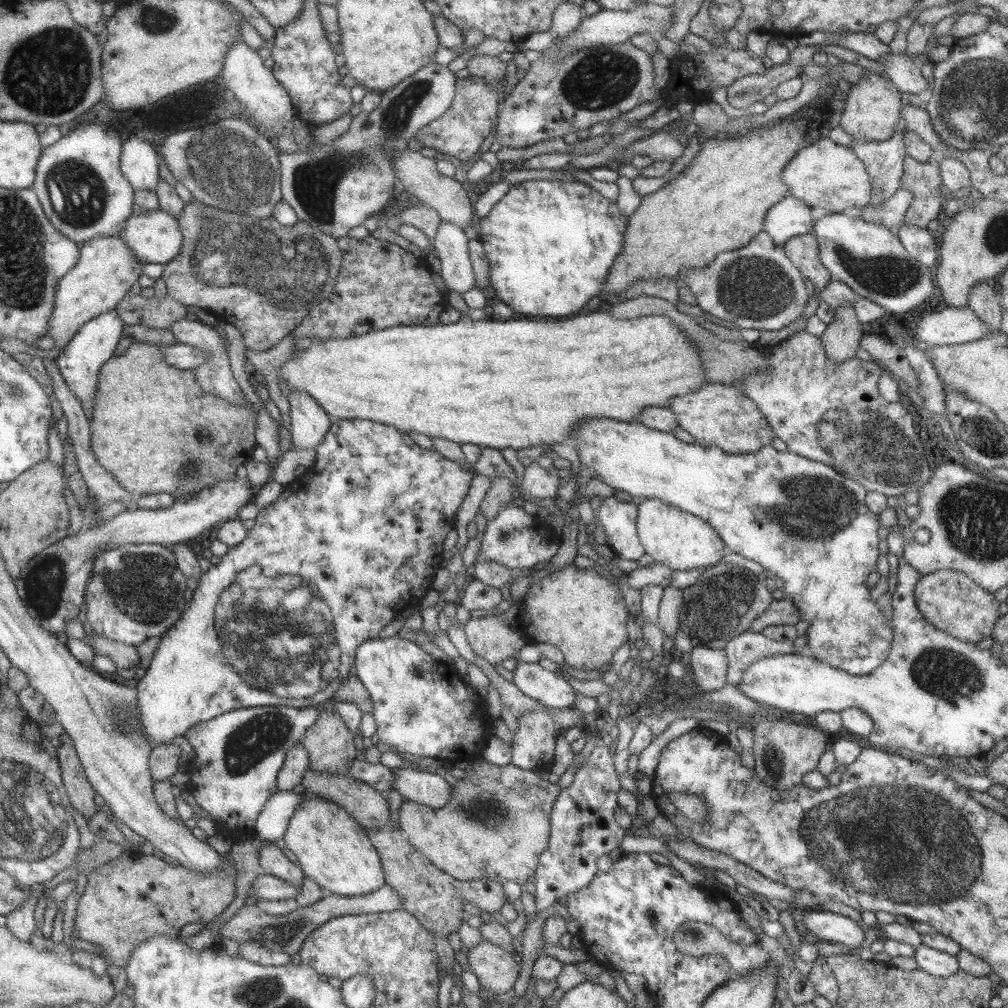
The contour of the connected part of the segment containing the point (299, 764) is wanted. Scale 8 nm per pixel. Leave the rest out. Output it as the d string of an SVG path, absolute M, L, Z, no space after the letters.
M301 741L295 742L291 748L287 748L285 760L277 772L274 790L291 791L295 785L301 783L301 776L307 768L309 768L308 754Z

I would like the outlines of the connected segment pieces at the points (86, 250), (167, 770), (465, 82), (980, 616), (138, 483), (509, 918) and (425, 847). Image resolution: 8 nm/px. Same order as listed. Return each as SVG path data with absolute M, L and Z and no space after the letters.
M119 233L115 236L95 236L79 246L75 266L58 280L55 289L53 311L46 331L46 335L53 339L54 348L63 349L87 320L114 311L125 292L137 282L143 265L131 254Z
M177 741L157 744L150 749L149 772L152 783L168 780L179 766L180 750Z
M467 75L457 78L455 81L455 94L449 109L441 116L423 125L414 138L421 146L433 148L437 153L454 156L461 162L471 161L477 157L479 145L483 140L488 139L491 128L496 124L498 117L497 104L498 95L504 90L505 78L501 78L497 84L485 84L483 78Z
M943 569L921 575L912 594L917 610L929 624L963 642L976 643L981 638L991 636L993 625L1000 617L997 612L1000 602L995 600L993 593L986 592L971 577L959 571Z
M133 342L123 355L113 356L106 360L99 370L95 395L93 395L93 406L91 410L91 418L89 418L90 430L90 452L95 460L115 478L117 484L127 490L127 492L135 493L135 496L147 496L151 493L167 493L174 497L174 500L181 500L183 496L195 496L195 492L201 492L207 486L213 486L219 480L235 480L235 470L242 466L247 460L252 458L252 453L257 447L254 440L254 427L256 424L257 408L245 399L245 404L233 406L225 400L221 400L219 396L213 394L203 394L201 388L197 386L193 372L189 370L178 370L164 364L161 360L160 346L149 345L141 342Z
M505 901L497 913L491 913L485 917L478 932L482 940L486 942L495 942L499 948L511 949L511 936L507 932L507 924L517 920L517 911L514 904Z
M473 760L462 778L457 780L448 802L442 808L403 800L398 809L397 826L414 850L448 876L460 881L487 880L503 884L513 880L519 886L525 884L529 876L534 877L539 856L548 848L549 816L560 788L542 780L536 771L517 768L511 763L497 766L483 760Z

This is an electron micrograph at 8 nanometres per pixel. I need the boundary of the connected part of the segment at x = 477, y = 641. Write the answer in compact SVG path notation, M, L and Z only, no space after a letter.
M492 613L473 614L465 622L462 629L471 650L492 665L500 663L505 658L516 656L518 650L527 643L519 630L511 630L509 625L502 623L500 615Z

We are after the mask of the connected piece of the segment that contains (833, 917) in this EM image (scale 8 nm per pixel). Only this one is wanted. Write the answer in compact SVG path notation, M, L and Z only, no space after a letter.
M804 909L803 916L801 924L798 924L801 931L813 933L823 941L850 949L859 947L864 941L861 923L847 916L816 909Z

